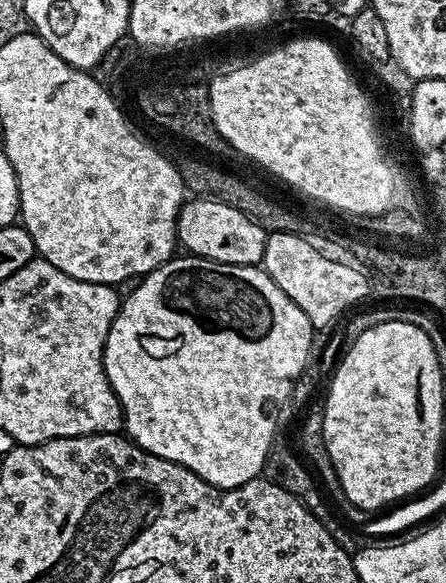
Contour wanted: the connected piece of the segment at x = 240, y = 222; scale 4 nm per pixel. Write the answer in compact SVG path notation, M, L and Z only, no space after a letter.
M199 197L183 202L178 213L177 233L179 244L183 244L189 254L232 266L261 264L268 236L267 230L243 212L219 201Z

